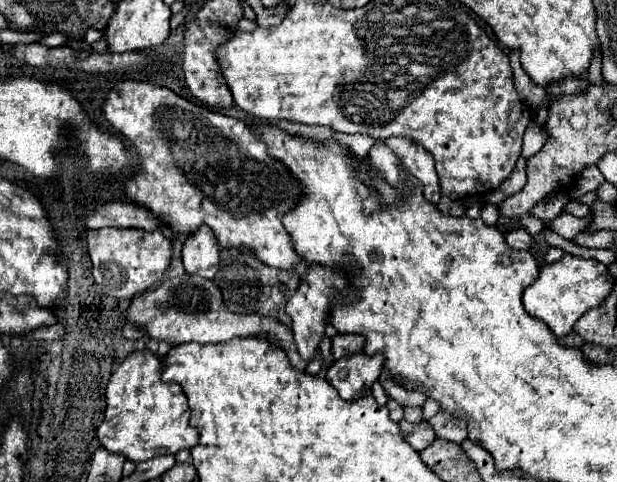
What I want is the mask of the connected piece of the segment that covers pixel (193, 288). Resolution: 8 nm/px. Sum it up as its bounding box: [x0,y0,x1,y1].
[127,273,307,371]

